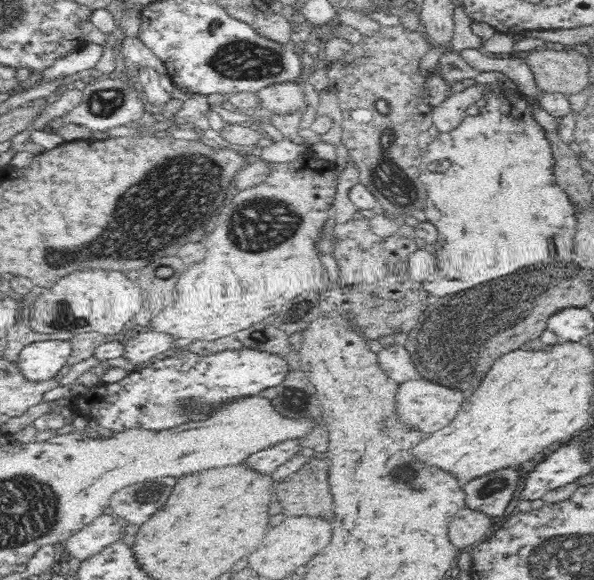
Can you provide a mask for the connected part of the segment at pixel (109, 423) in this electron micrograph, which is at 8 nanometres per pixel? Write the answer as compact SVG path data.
M255 348L225 350L202 356L181 350L176 357L162 357L150 367L127 375L113 384L98 384L74 399L75 413L93 418L107 429L129 425L171 427L187 419L203 419L213 403L233 396L253 395L286 381L291 371L286 354Z

